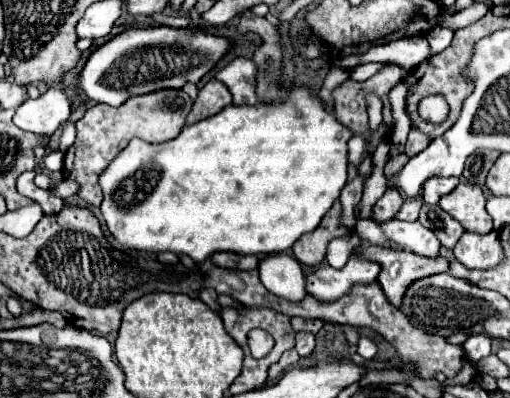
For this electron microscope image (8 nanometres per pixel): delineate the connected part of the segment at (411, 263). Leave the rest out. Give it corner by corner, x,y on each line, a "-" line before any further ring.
367,246
361,256
367,256
367,260
379,262
379,282
383,292
387,294
389,302
399,308
403,300
403,292
407,292
409,284
415,280
421,280
431,274
449,272
449,264
445,258
423,258
413,252
397,252
383,246

